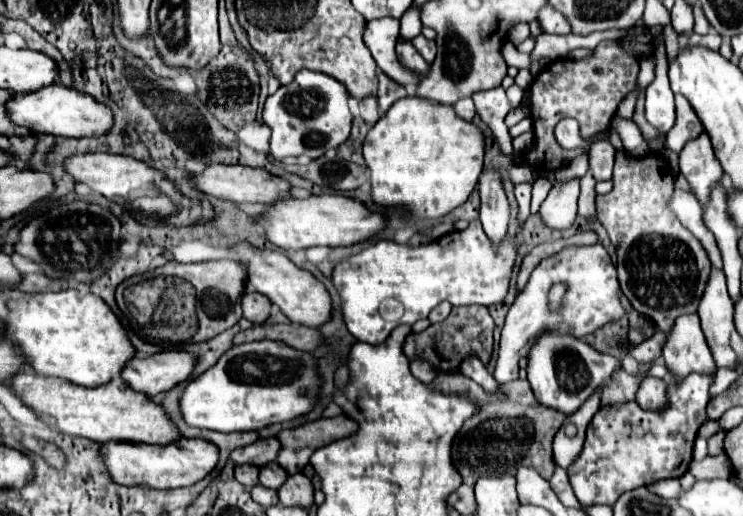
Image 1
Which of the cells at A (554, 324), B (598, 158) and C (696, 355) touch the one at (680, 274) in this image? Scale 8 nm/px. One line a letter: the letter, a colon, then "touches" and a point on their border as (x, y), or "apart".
A: touches (617, 278)
B: touches (613, 165)
C: touches (678, 316)

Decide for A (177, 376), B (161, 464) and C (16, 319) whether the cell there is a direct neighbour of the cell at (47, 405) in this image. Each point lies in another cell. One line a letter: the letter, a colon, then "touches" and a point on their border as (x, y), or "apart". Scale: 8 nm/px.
A: touches (134, 388)
B: touches (143, 442)
C: touches (71, 381)

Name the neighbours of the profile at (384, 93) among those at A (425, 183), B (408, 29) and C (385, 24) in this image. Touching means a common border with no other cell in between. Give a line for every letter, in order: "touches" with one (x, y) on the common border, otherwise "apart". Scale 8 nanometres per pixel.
A: touches (392, 104)
B: apart
C: touches (392, 78)

